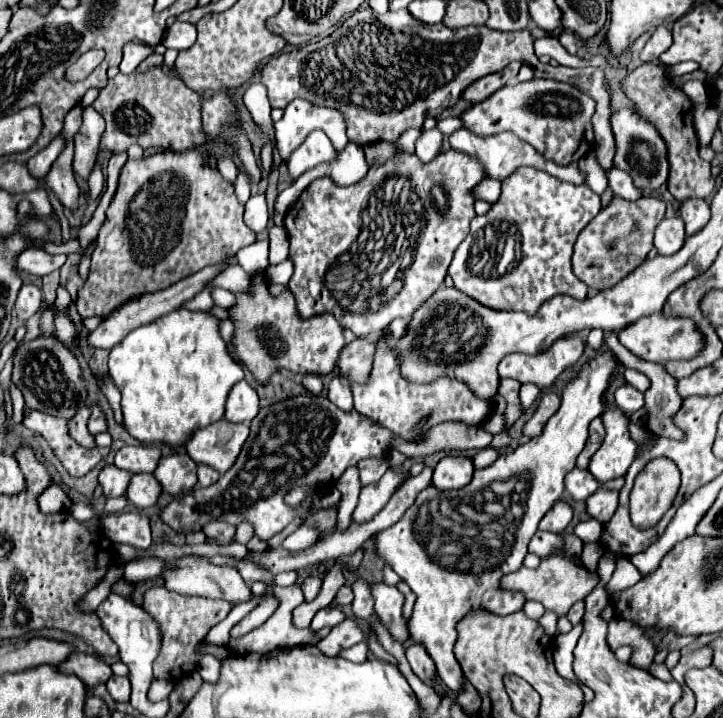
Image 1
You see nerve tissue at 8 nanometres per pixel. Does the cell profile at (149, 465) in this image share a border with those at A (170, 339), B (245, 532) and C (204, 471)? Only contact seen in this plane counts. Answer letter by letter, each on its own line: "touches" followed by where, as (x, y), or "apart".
A: touches (151, 443)
B: apart
C: apart

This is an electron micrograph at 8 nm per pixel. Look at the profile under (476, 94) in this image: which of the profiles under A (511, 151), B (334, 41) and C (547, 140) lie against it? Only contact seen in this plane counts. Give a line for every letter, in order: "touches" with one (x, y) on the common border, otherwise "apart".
A: apart
B: touches (491, 73)
C: touches (492, 94)

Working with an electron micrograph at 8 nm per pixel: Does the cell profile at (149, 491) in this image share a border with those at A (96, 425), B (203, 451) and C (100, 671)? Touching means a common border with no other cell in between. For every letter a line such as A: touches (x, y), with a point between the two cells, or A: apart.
A: apart
B: apart
C: apart

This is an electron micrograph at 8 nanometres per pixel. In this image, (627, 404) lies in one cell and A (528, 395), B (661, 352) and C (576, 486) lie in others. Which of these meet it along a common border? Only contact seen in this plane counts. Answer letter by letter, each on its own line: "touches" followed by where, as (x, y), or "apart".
A: apart
B: apart
C: apart

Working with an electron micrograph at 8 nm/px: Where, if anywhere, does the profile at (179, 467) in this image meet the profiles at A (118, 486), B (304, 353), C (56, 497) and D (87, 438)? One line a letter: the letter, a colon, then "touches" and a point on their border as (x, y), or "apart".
A: apart
B: apart
C: apart
D: apart

